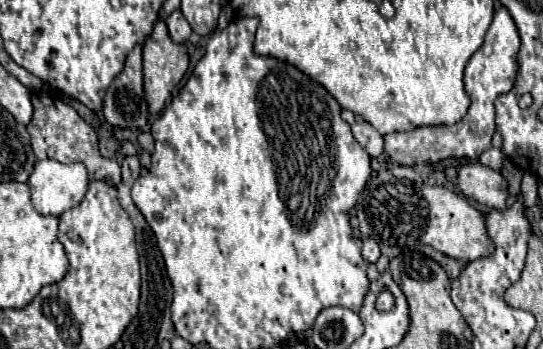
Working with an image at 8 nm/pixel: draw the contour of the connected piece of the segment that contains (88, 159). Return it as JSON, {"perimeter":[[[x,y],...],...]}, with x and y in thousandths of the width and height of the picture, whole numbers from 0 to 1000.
{"perimeter":[[[66,269],[59,275],[59,298],[63,298],[63,332],[48,367],[55,384],[59,430],[70,458],[99,453],[107,464],[151,464],[162,487],[166,516],[192,516],[206,504],[206,521],[214,533],[221,527],[221,476],[206,458],[195,464],[195,453],[184,447],[177,378],[144,332],[136,309],[129,309],[107,281],[81,281]]]}

